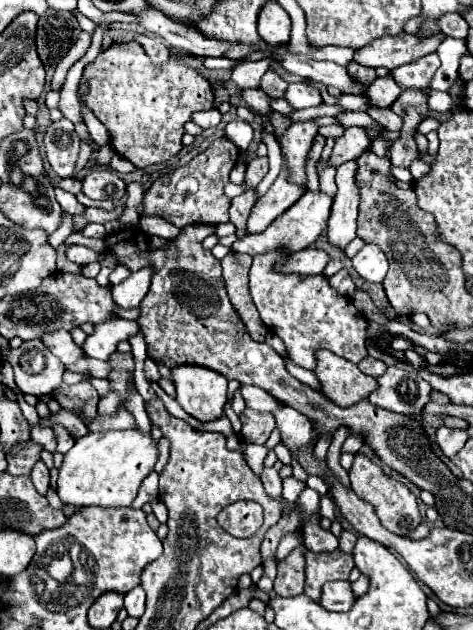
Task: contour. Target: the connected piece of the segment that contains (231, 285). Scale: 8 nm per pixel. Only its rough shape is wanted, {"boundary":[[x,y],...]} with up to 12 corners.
{"boundary":[[232,250],[222,260],[226,290],[248,334],[264,342],[260,320],[248,290],[252,256]]}

